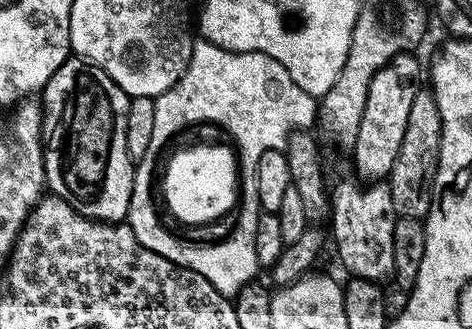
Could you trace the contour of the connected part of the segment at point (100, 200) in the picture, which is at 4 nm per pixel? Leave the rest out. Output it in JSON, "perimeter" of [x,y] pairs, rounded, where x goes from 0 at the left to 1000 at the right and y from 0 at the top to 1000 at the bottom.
{"perimeter":[[[165,170],[144,173],[87,277],[97,574],[199,675],[258,678],[278,626],[290,562],[290,505],[265,450],[265,365],[275,313],[269,283],[216,207],[195,188],[178,188]]]}

